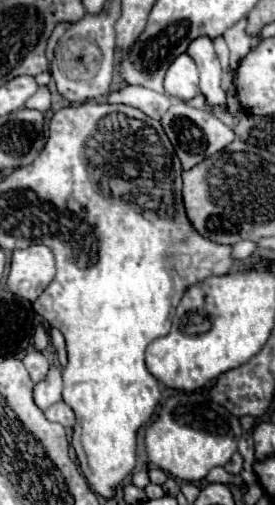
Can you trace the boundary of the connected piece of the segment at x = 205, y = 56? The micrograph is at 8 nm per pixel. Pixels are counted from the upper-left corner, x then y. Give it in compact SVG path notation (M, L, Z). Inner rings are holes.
M197 37L189 43L187 55L195 61L201 81L199 89L207 97L209 103L225 105L225 91L221 89L221 65L213 49L213 41L209 37Z

